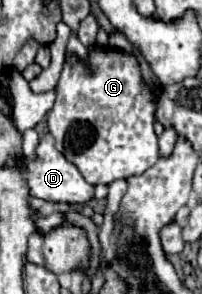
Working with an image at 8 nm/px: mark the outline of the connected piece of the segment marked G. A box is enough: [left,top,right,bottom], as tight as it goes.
[48,47,160,185]

